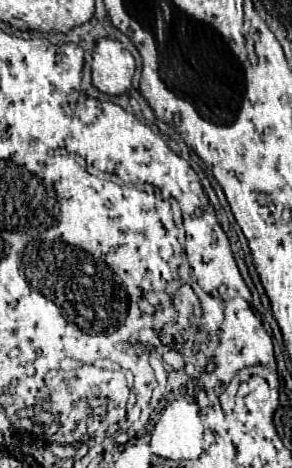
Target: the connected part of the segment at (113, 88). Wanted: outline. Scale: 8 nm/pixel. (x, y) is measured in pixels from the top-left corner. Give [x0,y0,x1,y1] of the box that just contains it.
[92,39,136,95]

